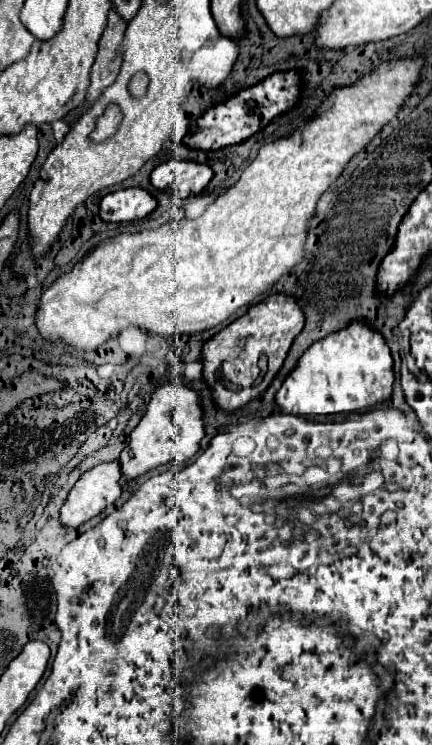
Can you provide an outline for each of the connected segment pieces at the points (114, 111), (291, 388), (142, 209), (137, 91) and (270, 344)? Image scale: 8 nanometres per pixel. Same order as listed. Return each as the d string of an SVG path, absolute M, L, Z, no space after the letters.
M111 104L108 106L108 110L96 120L96 130L90 134L90 140L92 142L106 142L116 132L120 122L122 122L120 108L115 104Z
M350 324L346 330L334 332L320 342L314 342L308 352L298 360L296 368L286 376L282 388L276 392L276 404L282 408L284 414L294 416L330 416L330 414L342 414L342 412L358 412L376 408L382 402L390 400L394 384L394 372L392 372L392 356L390 348L386 346L382 334L370 330L364 324Z
M124 188L106 194L100 202L100 218L104 222L142 220L158 206L156 198L144 188Z
M143 72L137 73L131 80L129 91L135 98L141 97L146 93L149 79Z
M272 294L250 306L250 310L208 338L202 346L202 378L212 392L214 402L224 412L234 412L260 396L280 370L292 340L304 326L304 314L294 298Z

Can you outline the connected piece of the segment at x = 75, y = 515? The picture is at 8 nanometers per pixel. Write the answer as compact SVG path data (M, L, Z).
M104 462L84 472L72 486L60 510L60 524L66 528L78 528L80 524L112 506L122 494L118 484L120 476L122 474L118 462Z

